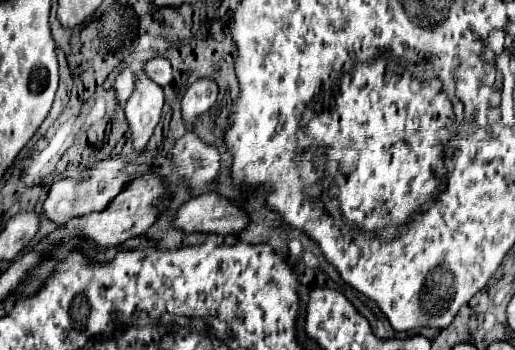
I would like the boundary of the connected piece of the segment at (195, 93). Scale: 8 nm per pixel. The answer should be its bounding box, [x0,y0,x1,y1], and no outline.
[182,79,218,121]

